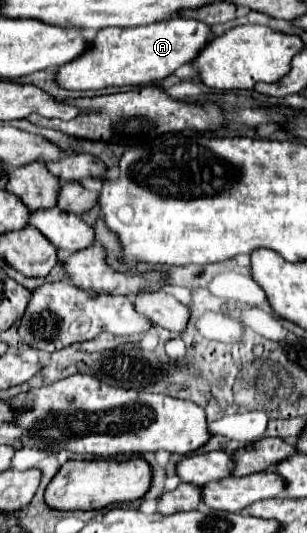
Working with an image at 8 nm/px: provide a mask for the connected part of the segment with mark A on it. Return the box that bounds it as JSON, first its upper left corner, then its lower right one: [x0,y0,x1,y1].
[56,18,210,90]

